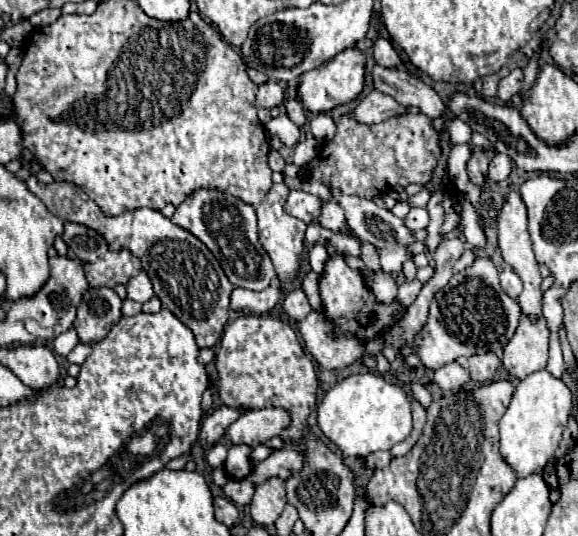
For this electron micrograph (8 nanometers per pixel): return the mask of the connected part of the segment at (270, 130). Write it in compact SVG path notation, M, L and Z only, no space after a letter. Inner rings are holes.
M287 115L271 119L265 124L265 129L270 136L278 137L286 147L294 147L300 137L300 129Z

